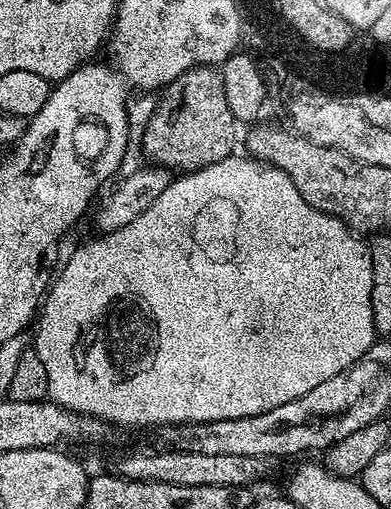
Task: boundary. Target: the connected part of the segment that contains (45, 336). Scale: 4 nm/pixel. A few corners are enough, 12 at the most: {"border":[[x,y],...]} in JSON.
{"border":[[235,154],[80,245],[49,399],[276,410],[374,345],[369,247]]}

